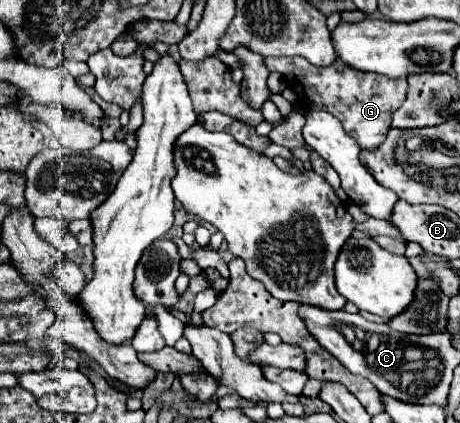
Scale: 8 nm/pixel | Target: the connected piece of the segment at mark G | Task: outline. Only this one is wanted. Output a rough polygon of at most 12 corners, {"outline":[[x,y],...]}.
{"outline":[[267,57],[309,111],[335,115],[363,149],[385,141],[405,79],[335,59]]}

